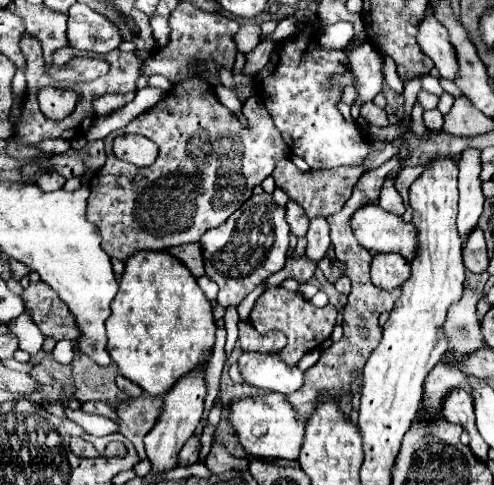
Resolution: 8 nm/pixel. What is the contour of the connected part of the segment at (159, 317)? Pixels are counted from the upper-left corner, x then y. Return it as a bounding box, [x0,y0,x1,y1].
[106,252,216,396]

